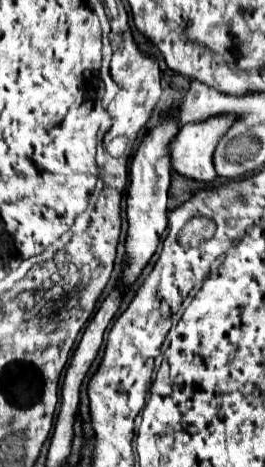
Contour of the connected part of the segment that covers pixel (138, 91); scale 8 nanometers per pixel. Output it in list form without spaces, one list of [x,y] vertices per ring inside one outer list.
[[[115,17],[115,19],[109,19],[109,21],[111,21],[111,49],[113,49],[111,77],[119,85],[119,93],[115,95],[115,99],[109,105],[109,117],[111,117],[113,125],[111,125],[109,133],[105,135],[105,141],[115,139],[117,135],[125,135],[129,141],[135,141],[139,129],[145,127],[145,123],[149,121],[151,111],[155,109],[162,92],[159,82],[159,63],[157,63],[155,55],[143,53],[139,49],[137,41],[131,33],[127,17]]]

